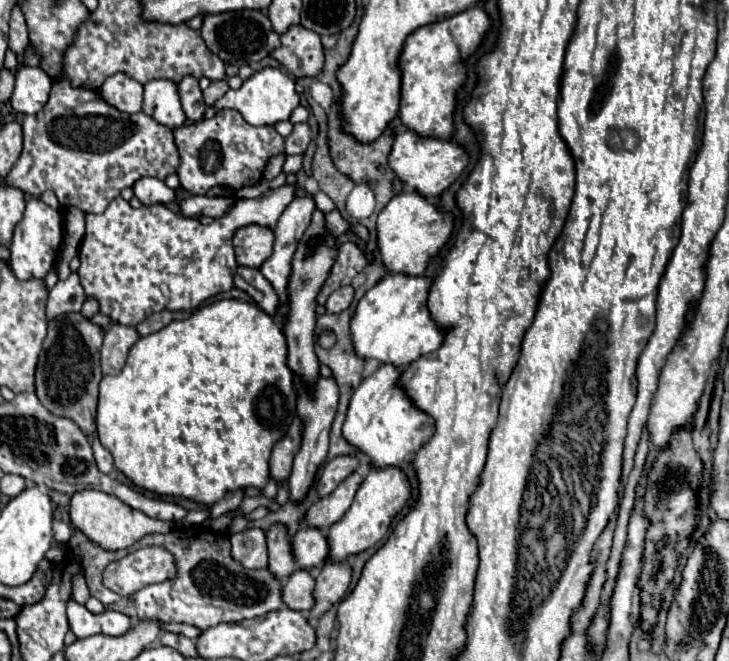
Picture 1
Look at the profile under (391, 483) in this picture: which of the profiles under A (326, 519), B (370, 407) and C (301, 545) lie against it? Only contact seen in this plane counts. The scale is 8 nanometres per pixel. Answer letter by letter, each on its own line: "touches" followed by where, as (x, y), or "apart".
A: touches (347, 508)
B: touches (402, 472)
C: touches (327, 546)

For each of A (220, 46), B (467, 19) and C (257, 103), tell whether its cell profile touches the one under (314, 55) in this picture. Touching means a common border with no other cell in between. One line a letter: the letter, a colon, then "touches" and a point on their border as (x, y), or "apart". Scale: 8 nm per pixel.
A: touches (278, 45)
B: apart
C: touches (287, 73)

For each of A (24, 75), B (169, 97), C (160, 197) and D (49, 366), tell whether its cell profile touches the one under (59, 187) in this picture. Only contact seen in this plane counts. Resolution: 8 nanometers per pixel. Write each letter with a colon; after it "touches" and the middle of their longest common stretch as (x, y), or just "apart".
A: touches (43, 104)
B: touches (156, 120)
C: touches (147, 176)
D: apart

